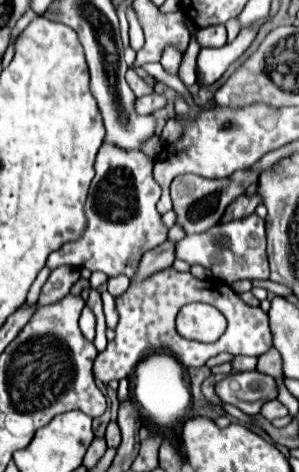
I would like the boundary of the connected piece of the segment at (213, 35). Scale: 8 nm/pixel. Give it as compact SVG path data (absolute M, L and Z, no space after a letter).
M214 25L214 27L198 29L196 37L198 37L200 47L224 47L228 43L226 27L224 25Z

